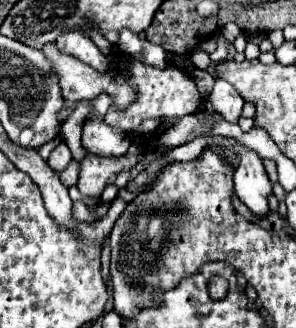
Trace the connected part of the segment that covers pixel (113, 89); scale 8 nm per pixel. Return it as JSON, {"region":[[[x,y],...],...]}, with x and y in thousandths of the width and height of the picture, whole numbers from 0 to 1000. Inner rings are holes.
{"region":[[[162,128],[135,146],[135,159],[162,177],[162,189],[176,195],[189,232],[196,232],[196,250],[203,250],[203,268],[209,268],[209,287],[223,305],[311,305],[324,299],[338,280],[365,280],[378,299],[385,299],[385,317],[405,317],[405,329],[419,329],[419,317],[439,317],[446,311],[446,268],[432,268],[432,238],[412,232],[405,220],[358,220],[358,226],[331,226],[311,201],[270,189],[264,177],[223,165],[223,159],[203,159],[189,146],[182,128]]]}

